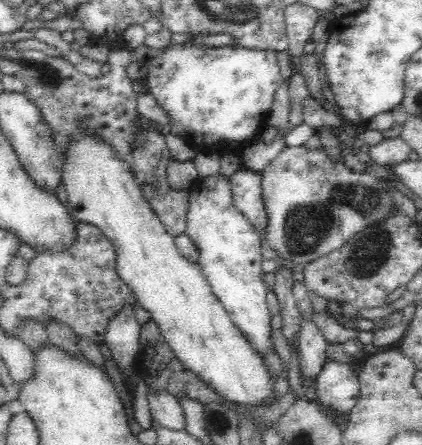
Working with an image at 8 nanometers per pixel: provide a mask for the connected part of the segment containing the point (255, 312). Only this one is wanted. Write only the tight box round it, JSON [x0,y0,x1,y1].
[185,174,274,356]

